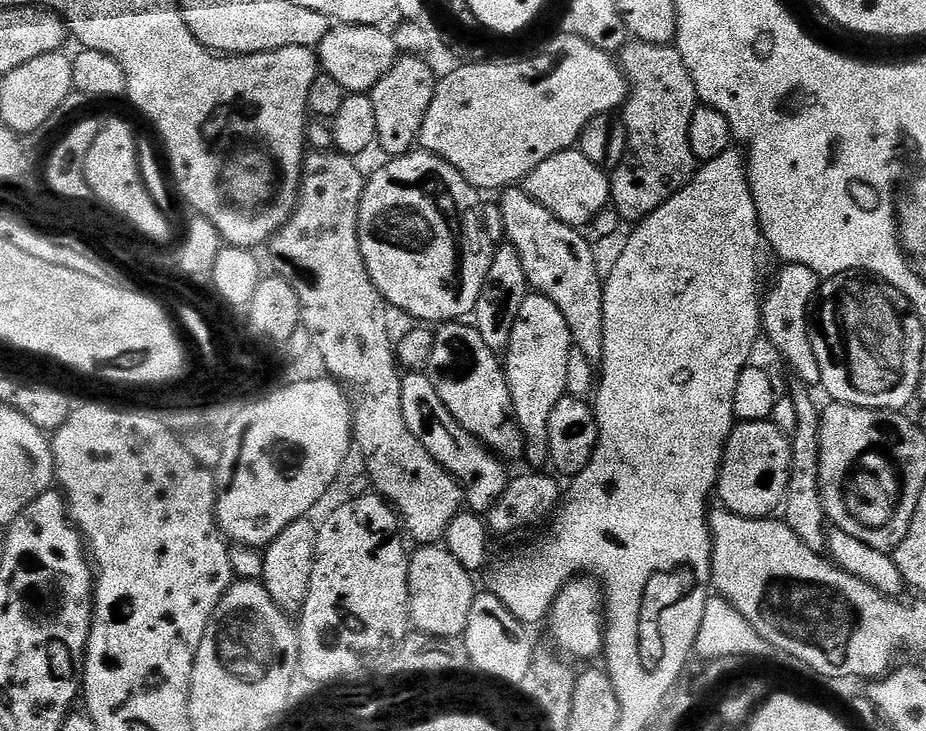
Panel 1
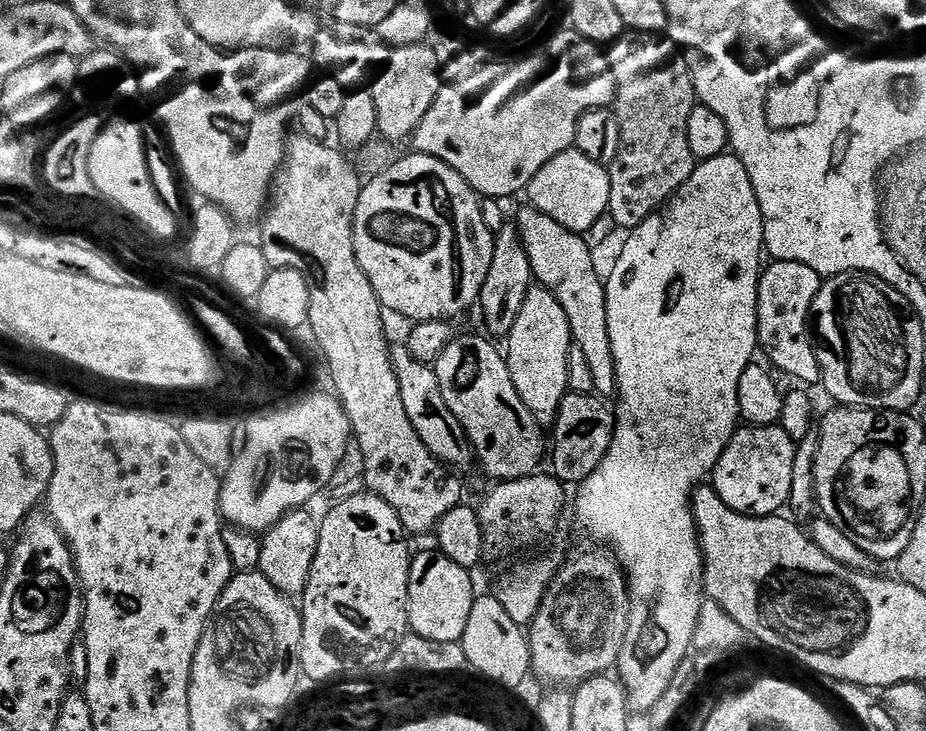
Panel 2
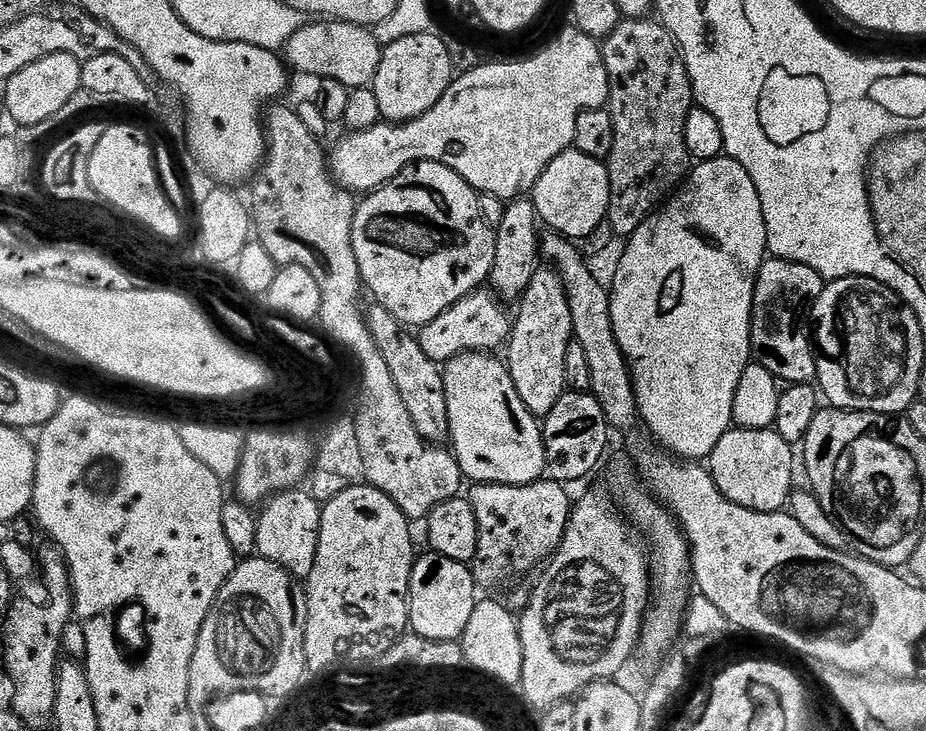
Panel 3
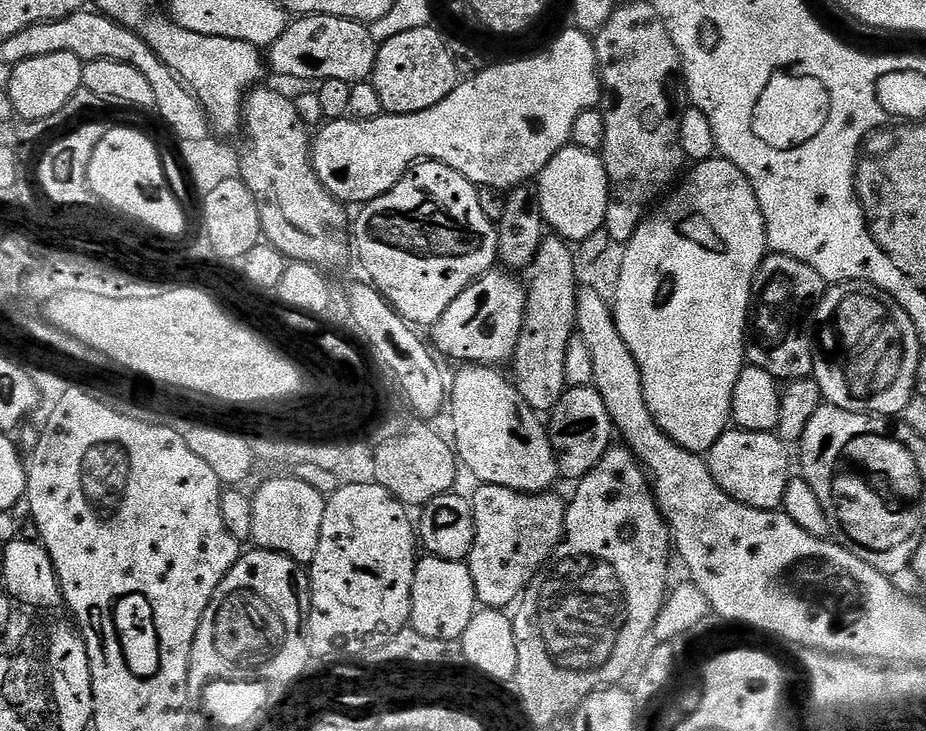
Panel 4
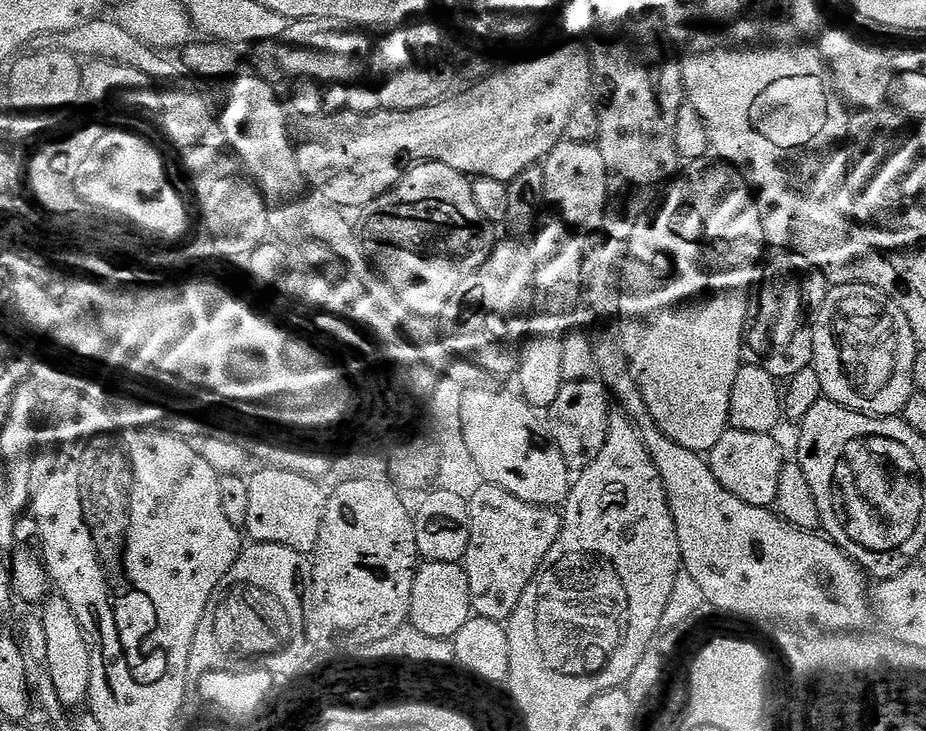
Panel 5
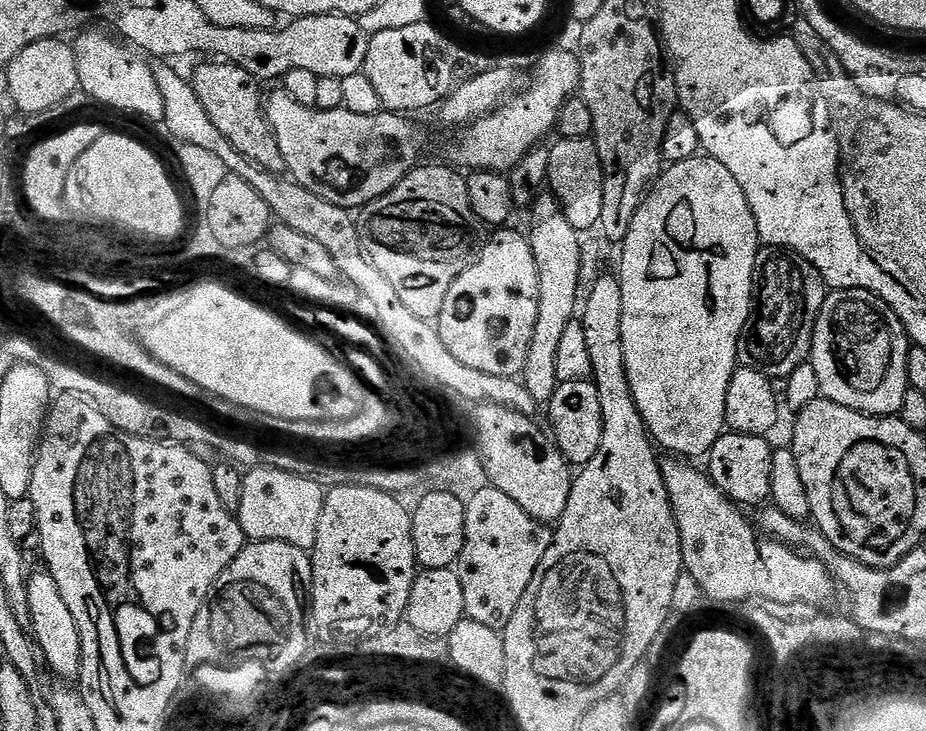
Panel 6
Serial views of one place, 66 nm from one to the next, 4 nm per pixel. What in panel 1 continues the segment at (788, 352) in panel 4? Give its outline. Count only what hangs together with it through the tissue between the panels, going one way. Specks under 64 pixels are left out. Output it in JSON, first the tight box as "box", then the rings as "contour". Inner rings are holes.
{"box":[762,264,822,386],"contour":[[[784,264],[777,274],[768,296],[762,300],[762,332],[772,343],[772,348],[792,367],[799,383],[804,386],[820,384],[822,370],[818,370],[818,357],[814,354],[814,346],[810,342],[808,325],[810,323],[810,309],[820,291],[821,277],[814,270],[797,264]]]}

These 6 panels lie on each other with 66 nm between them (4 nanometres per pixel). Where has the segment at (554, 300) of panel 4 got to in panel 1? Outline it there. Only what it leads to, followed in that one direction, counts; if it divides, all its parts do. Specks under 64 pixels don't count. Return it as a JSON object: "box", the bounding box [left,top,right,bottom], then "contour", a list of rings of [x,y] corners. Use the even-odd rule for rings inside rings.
{"box":[506,294,573,470],"contour":[[[539,294],[527,295],[518,311],[506,349],[506,375],[516,421],[526,441],[526,460],[536,470],[543,469],[540,467],[549,463],[547,426],[554,406],[568,390],[566,365],[570,362],[573,347],[572,335],[566,326],[566,318],[562,318],[562,310],[558,310],[550,298]]]}

